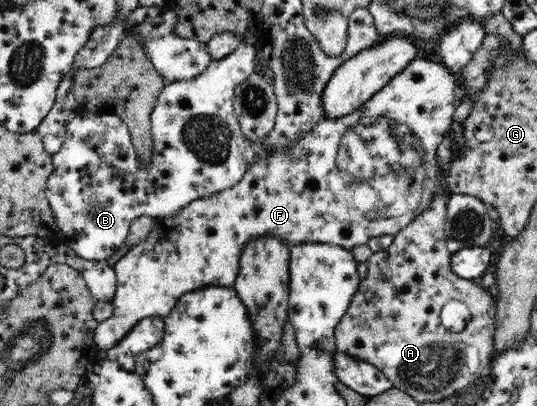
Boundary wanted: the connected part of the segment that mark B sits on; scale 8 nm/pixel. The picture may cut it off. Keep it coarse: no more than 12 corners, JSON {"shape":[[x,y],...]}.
{"shape":[[256,41],[165,84],[138,159],[85,111],[52,155],[59,239],[107,260],[132,221],[234,187],[256,156],[233,108]]}

